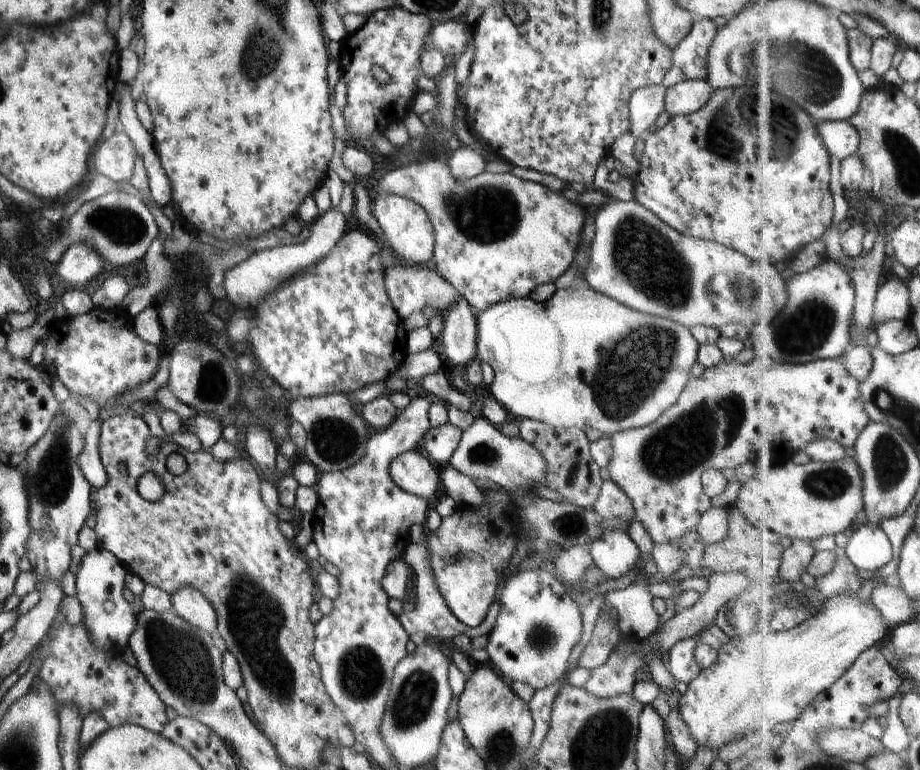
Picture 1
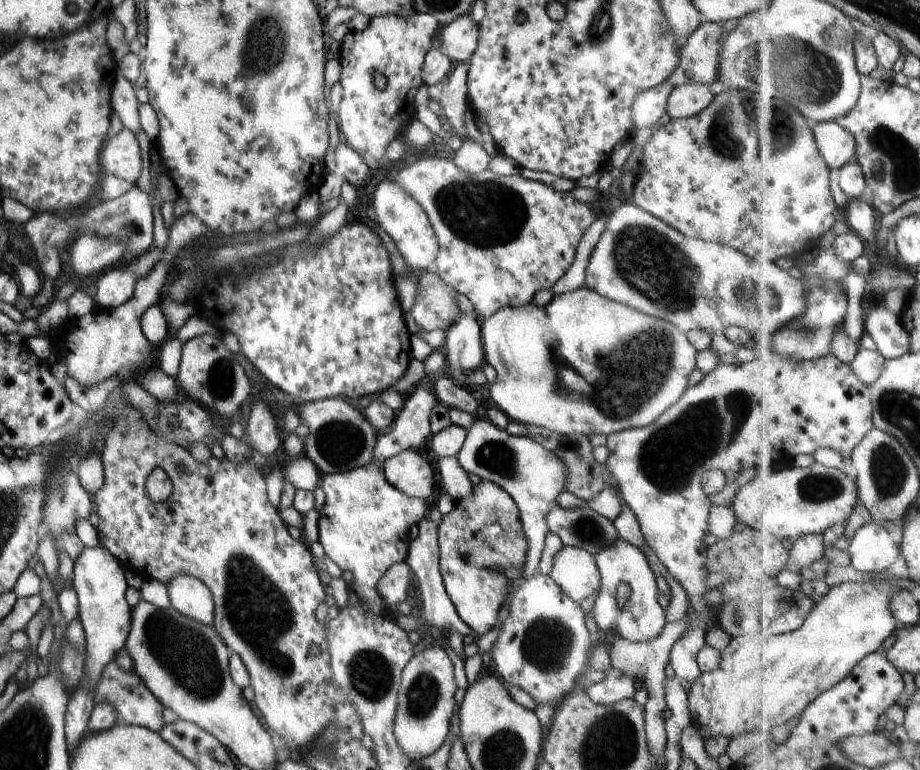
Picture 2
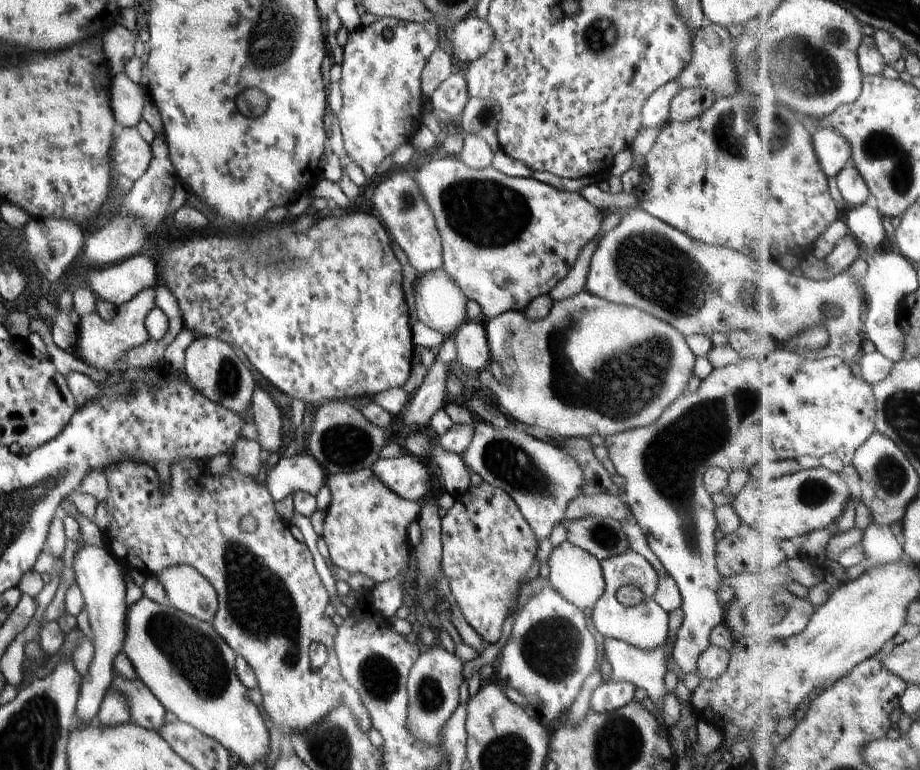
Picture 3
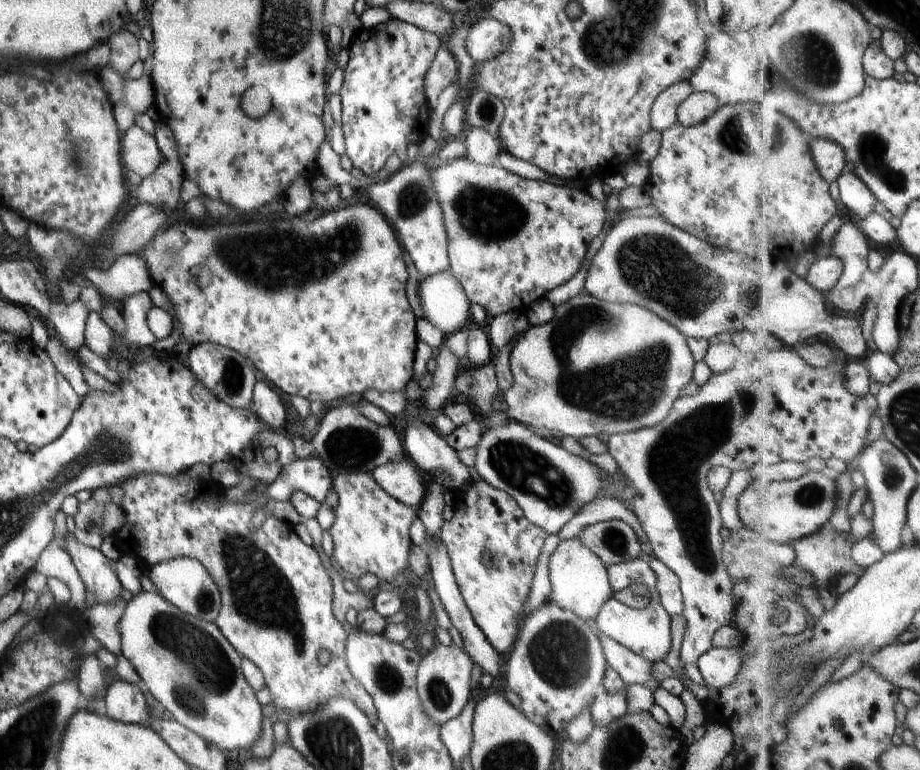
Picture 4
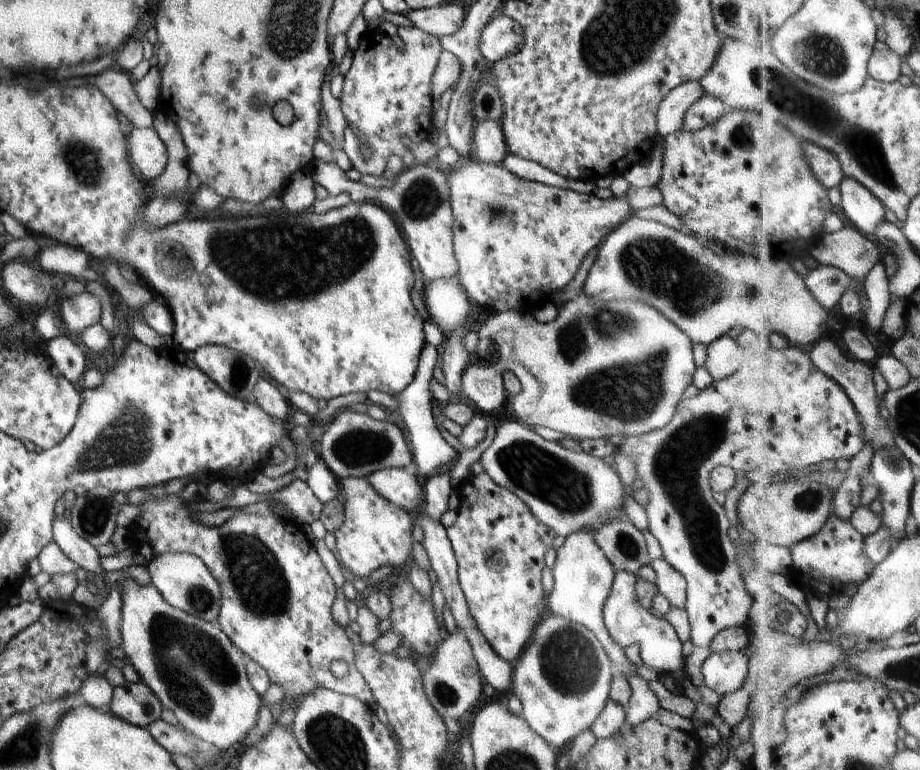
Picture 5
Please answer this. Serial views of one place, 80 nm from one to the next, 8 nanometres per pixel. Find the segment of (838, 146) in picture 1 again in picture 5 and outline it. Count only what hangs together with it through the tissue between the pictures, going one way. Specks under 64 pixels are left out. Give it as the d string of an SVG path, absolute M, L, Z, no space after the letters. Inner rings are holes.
M802 140L808 160L818 178L828 187L842 186L847 178L843 164L836 153L809 140Z

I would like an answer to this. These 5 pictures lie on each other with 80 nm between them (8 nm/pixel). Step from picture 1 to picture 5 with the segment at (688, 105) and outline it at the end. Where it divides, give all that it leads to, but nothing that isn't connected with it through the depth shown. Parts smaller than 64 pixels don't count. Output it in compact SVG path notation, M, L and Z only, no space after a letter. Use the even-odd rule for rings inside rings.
M703 94L702 98L688 107L683 118L683 130L692 132L715 123L728 110L715 96Z

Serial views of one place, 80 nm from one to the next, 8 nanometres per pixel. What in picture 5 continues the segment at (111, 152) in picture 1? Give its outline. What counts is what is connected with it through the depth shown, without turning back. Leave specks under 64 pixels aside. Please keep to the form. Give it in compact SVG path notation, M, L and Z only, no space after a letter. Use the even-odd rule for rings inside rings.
M153 126L132 130L127 137L127 149L146 182L158 178L165 171L168 153Z

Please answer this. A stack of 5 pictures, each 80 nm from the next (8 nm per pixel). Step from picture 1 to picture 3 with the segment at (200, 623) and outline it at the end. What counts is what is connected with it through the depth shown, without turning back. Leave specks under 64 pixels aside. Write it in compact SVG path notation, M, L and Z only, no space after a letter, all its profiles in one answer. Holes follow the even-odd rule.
M169 566L152 577L159 580L174 608L211 624L218 610L218 595L206 577L193 566Z

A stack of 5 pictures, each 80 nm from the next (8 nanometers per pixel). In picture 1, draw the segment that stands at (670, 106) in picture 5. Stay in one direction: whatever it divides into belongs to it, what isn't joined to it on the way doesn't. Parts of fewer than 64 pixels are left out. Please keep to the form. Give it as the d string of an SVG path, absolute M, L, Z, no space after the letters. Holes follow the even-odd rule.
M652 85L636 89L629 100L631 133L638 139L646 136L656 126L656 118L665 111L665 94L668 88L664 85Z

